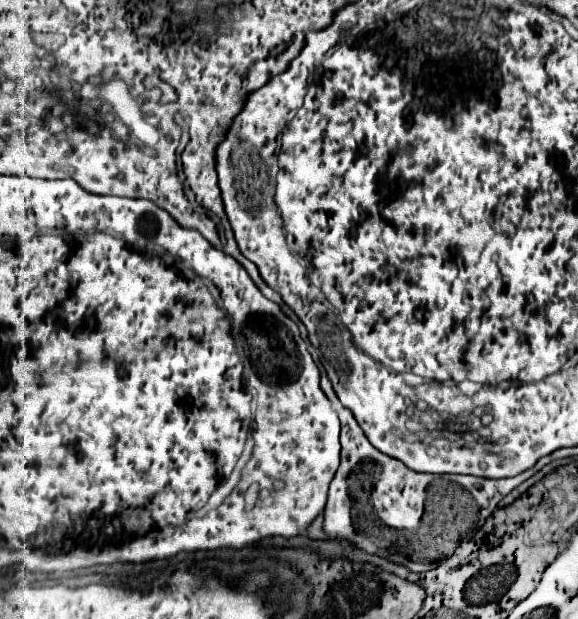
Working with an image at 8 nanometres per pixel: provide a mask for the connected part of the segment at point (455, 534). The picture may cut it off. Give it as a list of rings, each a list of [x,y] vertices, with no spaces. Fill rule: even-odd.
[[[322,372],[322,390],[330,398],[332,406],[338,412],[342,434],[342,462],[340,468],[330,484],[328,490],[328,504],[324,510],[324,534],[328,540],[340,538],[348,540],[354,548],[360,548],[366,554],[378,554],[388,556],[392,548],[398,550],[400,558],[388,558],[390,562],[408,568],[410,572],[426,572],[436,568],[446,556],[450,556],[458,542],[472,530],[480,520],[484,522],[498,502],[514,490],[520,482],[528,480],[532,474],[536,474],[546,462],[554,458],[556,452],[544,456],[534,464],[534,468],[512,476],[512,478],[500,478],[500,480],[488,480],[478,476],[456,476],[456,474],[444,474],[444,476],[432,476],[426,472],[412,472],[406,468],[406,464],[400,464],[400,460],[392,456],[384,456],[380,450],[372,448],[364,432],[358,428],[352,412],[344,408],[332,390],[332,384],[328,376]],[[358,492],[368,492],[370,512],[376,514],[378,526],[372,530],[362,528],[364,520],[364,502],[358,500]]]

